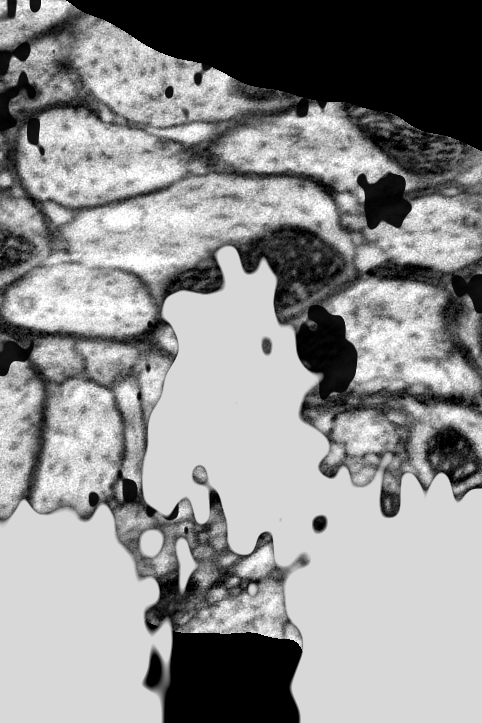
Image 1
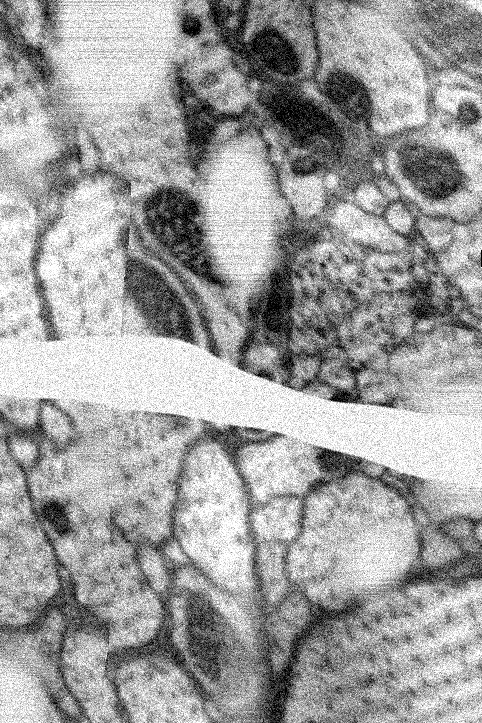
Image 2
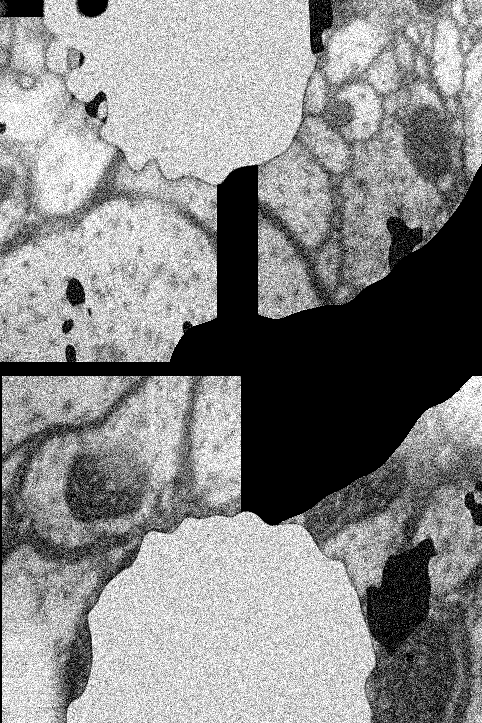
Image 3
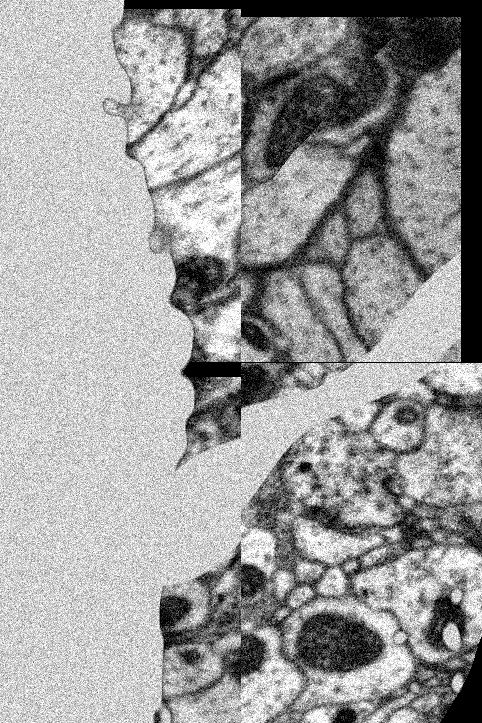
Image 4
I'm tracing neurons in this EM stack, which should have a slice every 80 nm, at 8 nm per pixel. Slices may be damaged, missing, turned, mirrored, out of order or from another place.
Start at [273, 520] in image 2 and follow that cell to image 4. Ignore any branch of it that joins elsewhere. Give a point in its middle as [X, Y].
[325, 289]

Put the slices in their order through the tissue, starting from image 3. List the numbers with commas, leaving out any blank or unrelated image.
3, 1, 4, 2

